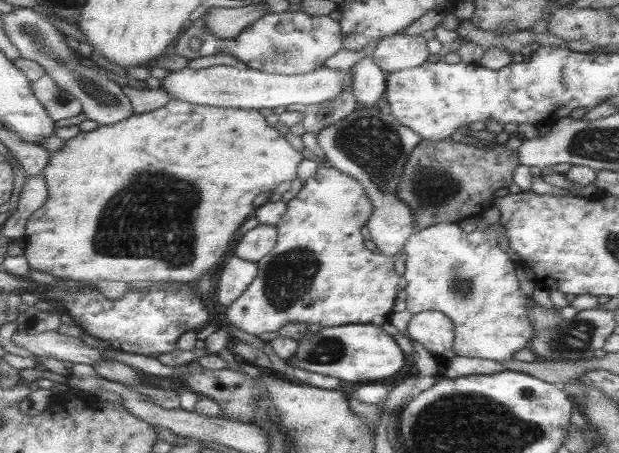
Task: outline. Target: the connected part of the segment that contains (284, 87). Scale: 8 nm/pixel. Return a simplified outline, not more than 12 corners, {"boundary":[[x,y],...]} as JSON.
{"boundary":[[191,65],[160,78],[170,99],[246,110],[318,104],[351,87],[321,66],[274,74]]}

